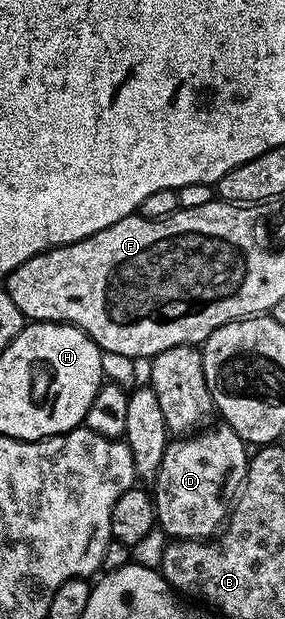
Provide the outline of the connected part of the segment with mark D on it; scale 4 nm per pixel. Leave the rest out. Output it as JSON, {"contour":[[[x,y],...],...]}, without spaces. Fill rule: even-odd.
{"contour":[[[226,423],[212,424],[202,431],[180,436],[168,444],[165,455],[161,459],[161,467],[153,482],[155,499],[155,516],[158,528],[164,529],[171,539],[211,539],[224,528],[225,522],[233,508],[232,502],[227,502],[227,493],[223,489],[238,491],[243,487],[247,477],[247,462],[249,460],[248,442],[237,435]]]}

